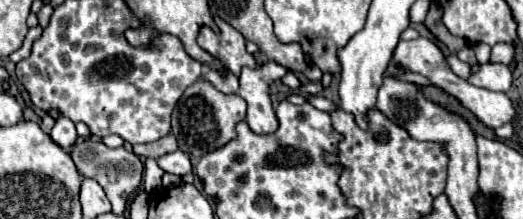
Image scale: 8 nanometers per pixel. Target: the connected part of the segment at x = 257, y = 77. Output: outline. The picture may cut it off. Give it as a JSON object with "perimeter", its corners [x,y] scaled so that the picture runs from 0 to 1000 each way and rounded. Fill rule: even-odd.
{"perimeter":[[[528,283],[493,292],[489,311],[463,311],[455,429],[474,475],[470,557],[489,612],[528,603],[532,548],[516,457],[516,393],[524,365],[535,365],[551,320]]]}

